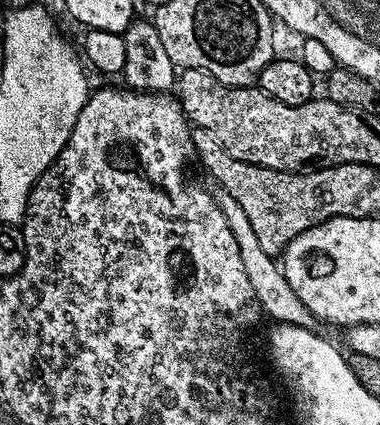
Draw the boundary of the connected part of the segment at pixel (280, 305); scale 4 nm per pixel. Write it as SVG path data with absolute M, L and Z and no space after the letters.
M218 189L213 192L213 196L216 205L228 221L228 229L232 229L232 237L236 237L236 245L240 245L240 257L244 260L248 279L252 281L257 306L262 306L277 324L291 323L297 327L313 328L316 323L313 313L307 309L304 301L300 301L300 297L296 297L296 293L292 293L292 285L288 285L286 275L276 262L275 256L264 253L256 232L248 222L248 216L244 213L244 209L240 209L240 204L232 197L232 193Z

